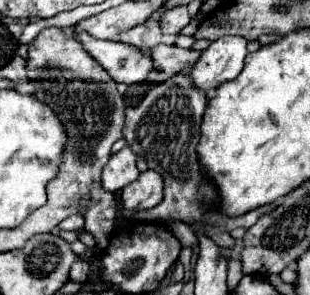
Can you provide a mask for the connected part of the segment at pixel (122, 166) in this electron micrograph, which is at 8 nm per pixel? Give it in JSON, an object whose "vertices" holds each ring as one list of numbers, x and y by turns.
{"vertices":[[124,147,114,153,106,163,102,171,102,187,110,193,118,193,122,187,130,185,138,175,140,171,136,169,136,155,130,147]]}

